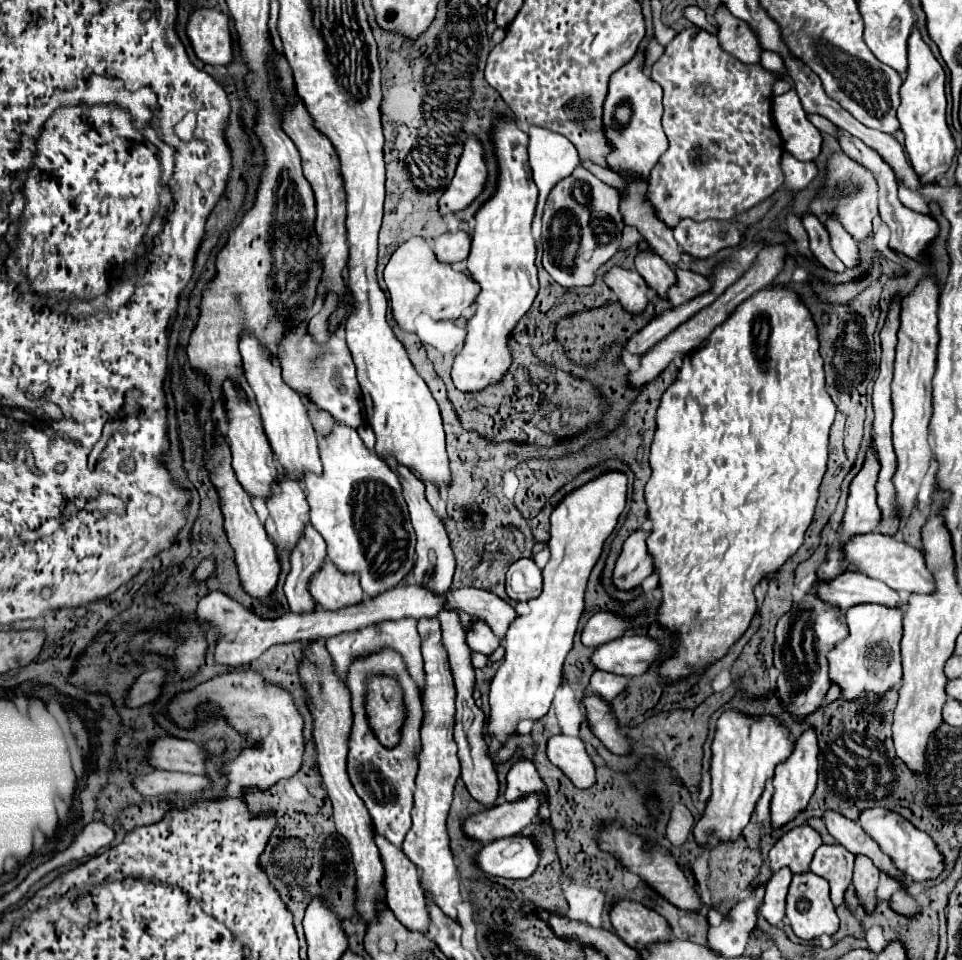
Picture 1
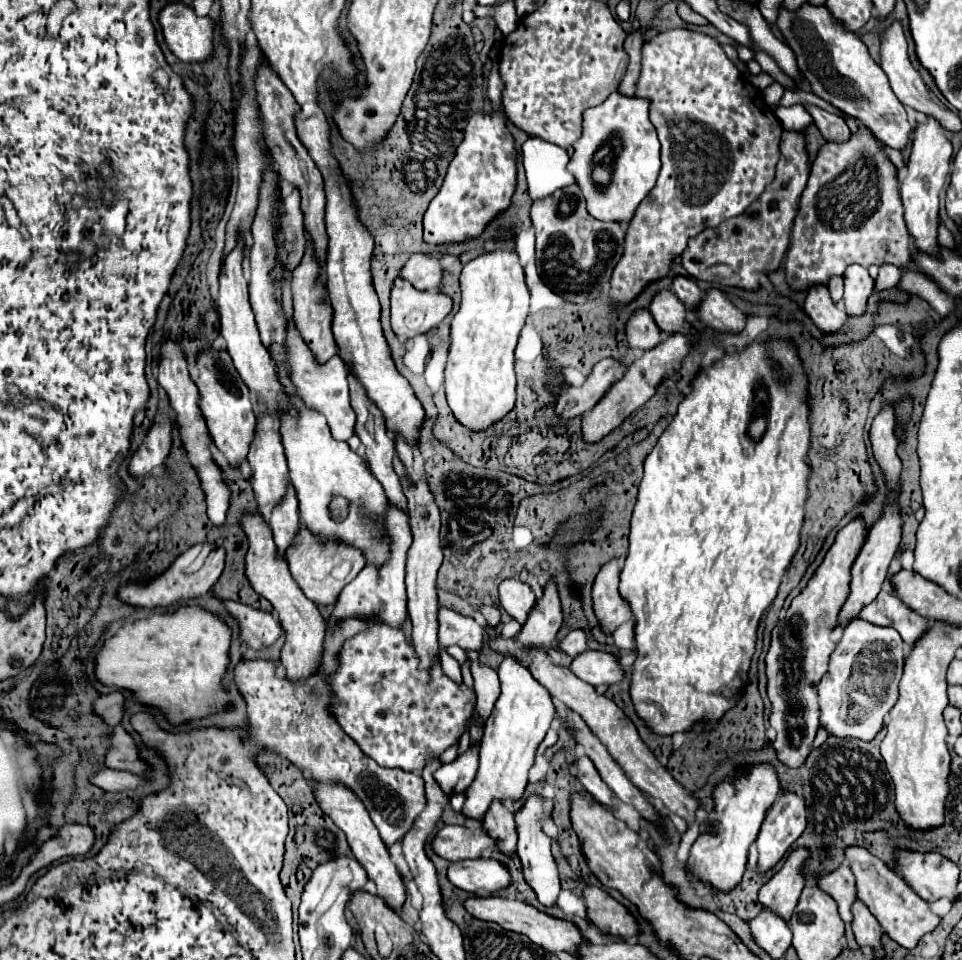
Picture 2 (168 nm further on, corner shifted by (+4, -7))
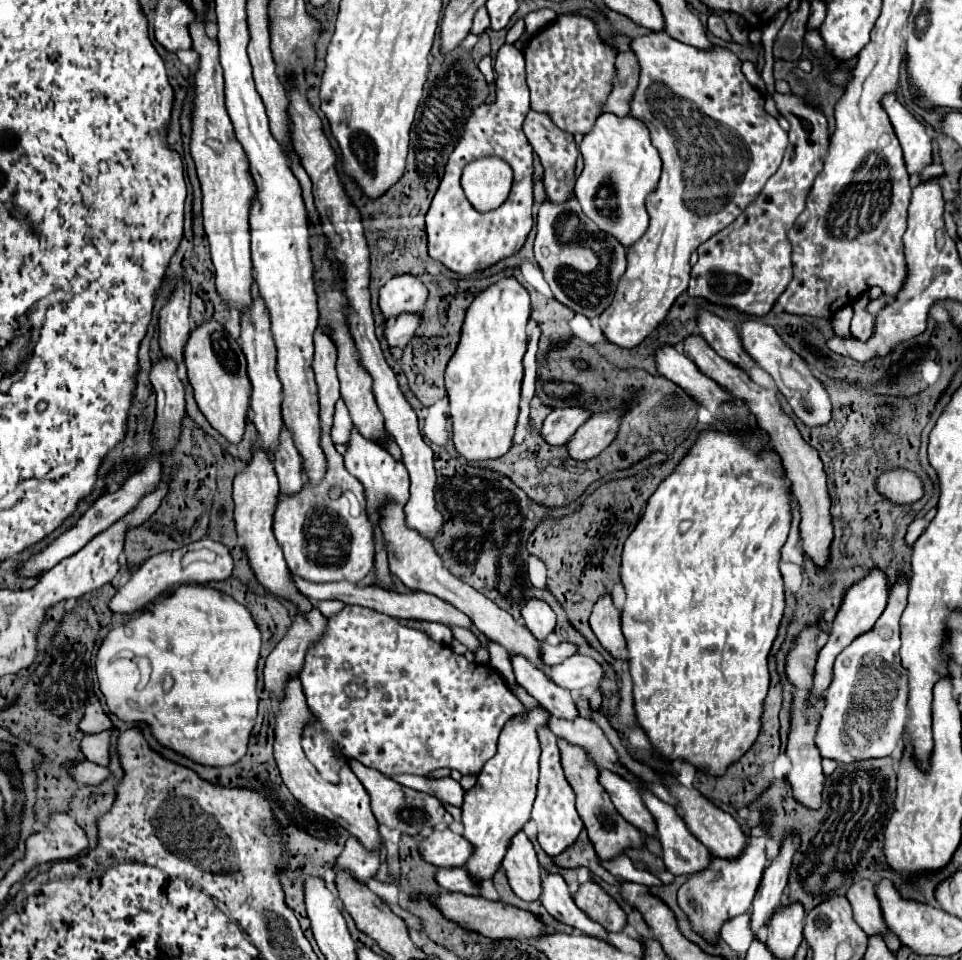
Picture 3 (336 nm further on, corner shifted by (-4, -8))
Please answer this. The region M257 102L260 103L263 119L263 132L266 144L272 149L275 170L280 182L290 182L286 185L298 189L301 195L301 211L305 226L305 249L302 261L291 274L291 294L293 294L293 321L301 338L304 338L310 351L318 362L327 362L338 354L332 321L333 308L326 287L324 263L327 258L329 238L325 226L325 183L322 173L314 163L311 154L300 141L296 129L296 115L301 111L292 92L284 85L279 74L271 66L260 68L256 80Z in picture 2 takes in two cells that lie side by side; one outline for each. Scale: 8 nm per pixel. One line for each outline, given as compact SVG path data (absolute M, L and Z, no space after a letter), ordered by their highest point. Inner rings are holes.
M269 65L260 68L257 74L256 90L257 102L260 103L263 119L264 138L269 149L272 149L275 170L279 175L280 182L283 183L286 180L286 182L290 182L286 185L298 189L298 193L301 195L301 211L305 231L309 233L318 261L324 264L329 242L325 226L325 183L314 159L298 137L295 119L301 111L300 105L297 105L292 92L284 85L279 74L273 71Z
M304 233L305 249L302 261L294 268L291 274L291 294L293 294L293 321L301 338L304 338L310 351L314 353L318 362L327 362L338 354L338 346L335 342L332 321L333 308L326 287L324 264L318 261L314 252L313 243L309 233Z

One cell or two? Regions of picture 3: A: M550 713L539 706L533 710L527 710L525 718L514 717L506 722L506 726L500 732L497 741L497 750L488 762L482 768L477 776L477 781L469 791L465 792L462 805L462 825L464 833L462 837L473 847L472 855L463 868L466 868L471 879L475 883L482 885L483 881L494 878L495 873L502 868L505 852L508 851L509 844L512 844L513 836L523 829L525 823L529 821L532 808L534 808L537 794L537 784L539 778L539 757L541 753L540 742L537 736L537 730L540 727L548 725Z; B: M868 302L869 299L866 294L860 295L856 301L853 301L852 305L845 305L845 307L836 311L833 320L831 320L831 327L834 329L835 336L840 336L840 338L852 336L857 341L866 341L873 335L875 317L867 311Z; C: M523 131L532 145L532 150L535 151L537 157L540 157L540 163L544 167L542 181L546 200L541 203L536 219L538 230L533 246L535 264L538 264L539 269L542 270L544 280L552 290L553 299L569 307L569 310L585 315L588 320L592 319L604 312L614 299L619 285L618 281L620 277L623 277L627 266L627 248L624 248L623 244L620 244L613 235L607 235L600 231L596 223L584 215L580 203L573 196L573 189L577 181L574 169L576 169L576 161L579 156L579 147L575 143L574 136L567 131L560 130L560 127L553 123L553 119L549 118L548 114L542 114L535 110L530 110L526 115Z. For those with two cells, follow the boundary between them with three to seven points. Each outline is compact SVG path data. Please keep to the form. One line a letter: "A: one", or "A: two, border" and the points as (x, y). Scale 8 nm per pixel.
A: one
B: two, border (852, 305), (849, 327), (851, 335)
C: two, border (573, 197), (558, 203), (546, 200)

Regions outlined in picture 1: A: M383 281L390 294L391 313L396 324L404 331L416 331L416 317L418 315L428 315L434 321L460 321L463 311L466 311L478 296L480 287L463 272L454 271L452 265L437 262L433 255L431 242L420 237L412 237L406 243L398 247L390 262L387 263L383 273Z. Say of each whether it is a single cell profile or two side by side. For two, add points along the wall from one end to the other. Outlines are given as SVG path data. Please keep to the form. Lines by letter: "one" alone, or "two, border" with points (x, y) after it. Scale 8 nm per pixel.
A: one

